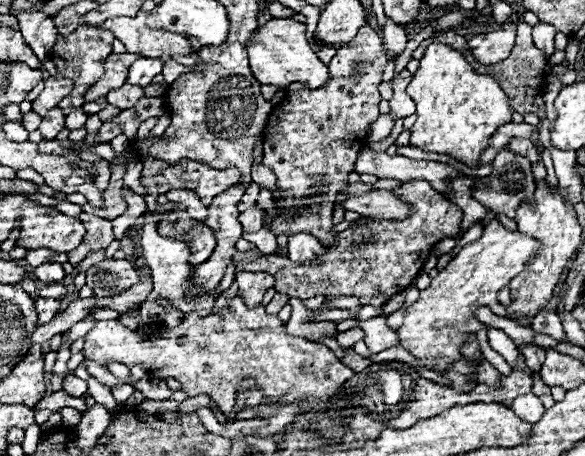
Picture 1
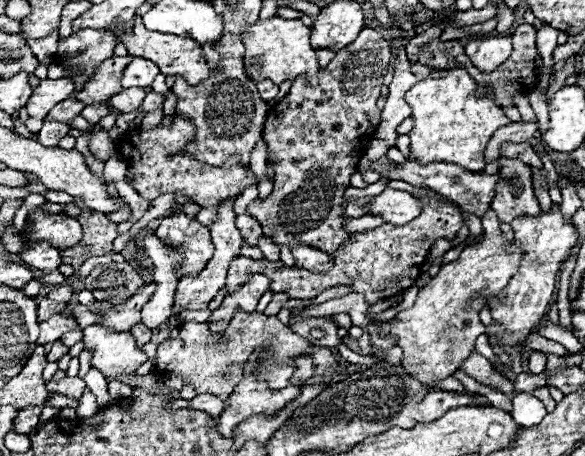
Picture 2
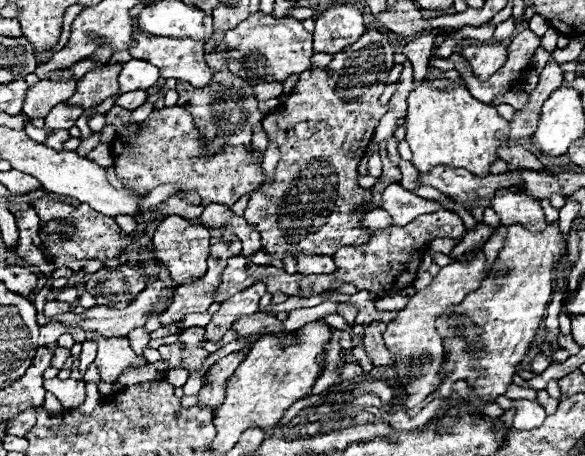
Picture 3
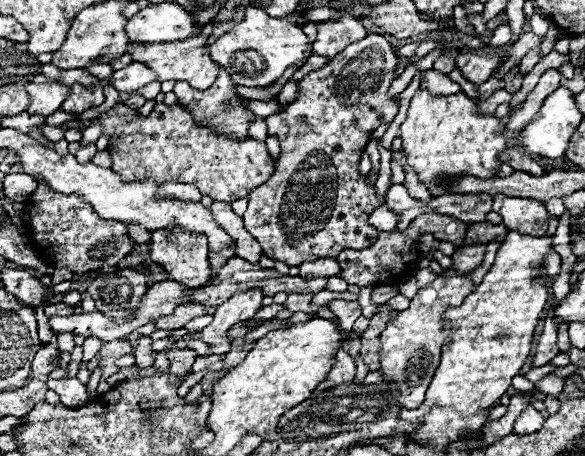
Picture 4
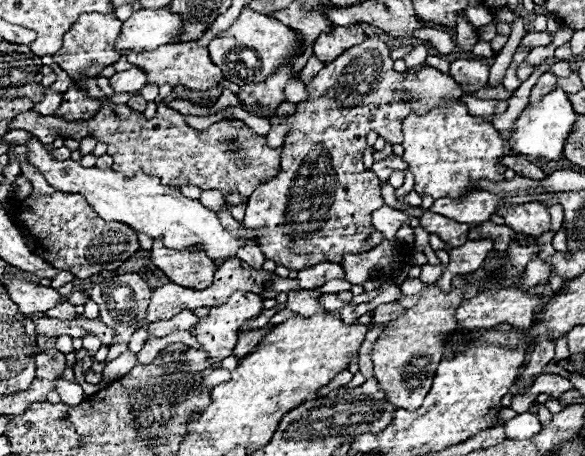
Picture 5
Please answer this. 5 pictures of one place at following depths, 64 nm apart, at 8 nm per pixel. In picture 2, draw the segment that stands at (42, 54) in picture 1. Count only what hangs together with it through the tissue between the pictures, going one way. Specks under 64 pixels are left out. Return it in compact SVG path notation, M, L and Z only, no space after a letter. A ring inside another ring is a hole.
M54 32L48 38L26 38L26 42L30 42L32 52L36 54L36 58L42 64L50 64L54 62L54 54L56 54L56 46L58 46L58 33Z

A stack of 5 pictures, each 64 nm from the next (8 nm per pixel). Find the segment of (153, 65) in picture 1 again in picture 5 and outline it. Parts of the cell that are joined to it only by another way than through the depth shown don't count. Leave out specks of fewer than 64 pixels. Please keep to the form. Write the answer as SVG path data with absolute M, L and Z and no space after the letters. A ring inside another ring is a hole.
M130 68L130 70L124 70L124 72L116 72L112 78L110 78L110 84L116 92L136 92L140 88L144 88L148 84L146 80L146 72L142 72L140 68Z

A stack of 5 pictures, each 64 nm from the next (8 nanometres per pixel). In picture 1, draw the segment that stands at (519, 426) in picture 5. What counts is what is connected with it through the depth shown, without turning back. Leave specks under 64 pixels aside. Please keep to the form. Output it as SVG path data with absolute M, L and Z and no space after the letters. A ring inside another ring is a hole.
M526 392L526 394L518 396L518 398L512 402L512 410L518 412L518 416L520 416L522 420L534 424L534 422L538 422L538 420L542 418L542 414L544 414L546 408L542 406L542 402L540 402L538 396L534 396L532 392Z

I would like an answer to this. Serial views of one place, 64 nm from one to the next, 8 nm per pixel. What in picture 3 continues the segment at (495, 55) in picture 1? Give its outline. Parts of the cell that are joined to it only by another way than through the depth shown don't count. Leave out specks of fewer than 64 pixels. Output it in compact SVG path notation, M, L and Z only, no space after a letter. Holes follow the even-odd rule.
M498 42L498 44L478 44L478 46L466 46L462 50L462 56L470 62L474 74L482 80L486 76L492 76L508 56L508 44Z

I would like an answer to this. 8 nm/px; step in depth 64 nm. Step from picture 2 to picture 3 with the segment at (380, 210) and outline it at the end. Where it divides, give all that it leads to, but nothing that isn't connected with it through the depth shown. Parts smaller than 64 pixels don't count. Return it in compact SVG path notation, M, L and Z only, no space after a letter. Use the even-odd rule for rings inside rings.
M398 182L386 186L384 194L382 194L382 210L386 210L394 222L394 226L406 226L408 222L412 222L416 216L426 214L426 212L436 212L442 208L442 204L434 202L434 200L424 200L418 198L416 194L404 190Z

